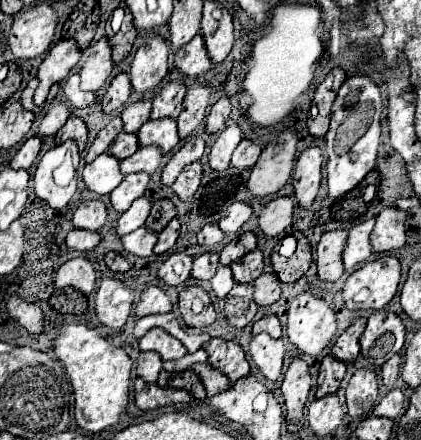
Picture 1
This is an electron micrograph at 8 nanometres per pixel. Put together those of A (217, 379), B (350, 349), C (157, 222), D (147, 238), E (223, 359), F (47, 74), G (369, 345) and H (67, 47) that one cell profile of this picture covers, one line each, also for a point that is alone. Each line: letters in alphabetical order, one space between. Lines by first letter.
A
B
C
D
E
F H
G

